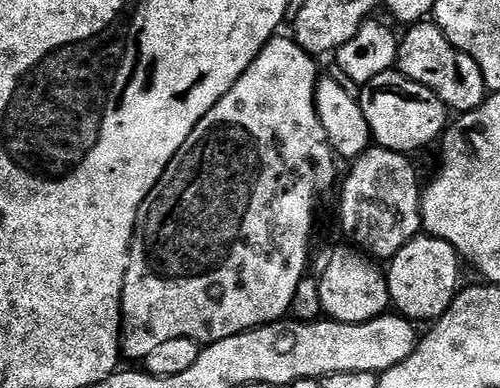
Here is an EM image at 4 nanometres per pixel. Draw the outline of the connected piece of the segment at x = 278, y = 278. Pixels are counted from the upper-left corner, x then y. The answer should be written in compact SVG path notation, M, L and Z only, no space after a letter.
M278 35L259 51L255 63L239 75L235 87L199 119L199 123L191 131L187 143L179 147L175 159L163 171L159 183L149 192L149 197L139 207L137 226L133 232L133 245L129 249L129 266L121 292L121 348L130 362L137 363L151 351L158 349L162 343L170 339L195 339L205 345L215 343L219 339L231 339L231 335L239 335L243 331L258 329L282 320L292 310L295 299L295 287L307 275L305 269L309 265L309 244L313 241L313 216L317 213L317 200L333 184L339 181L337 164L339 158L324 130L323 123L317 114L317 83L319 72L314 54L309 53L302 45L297 44L292 36Z

